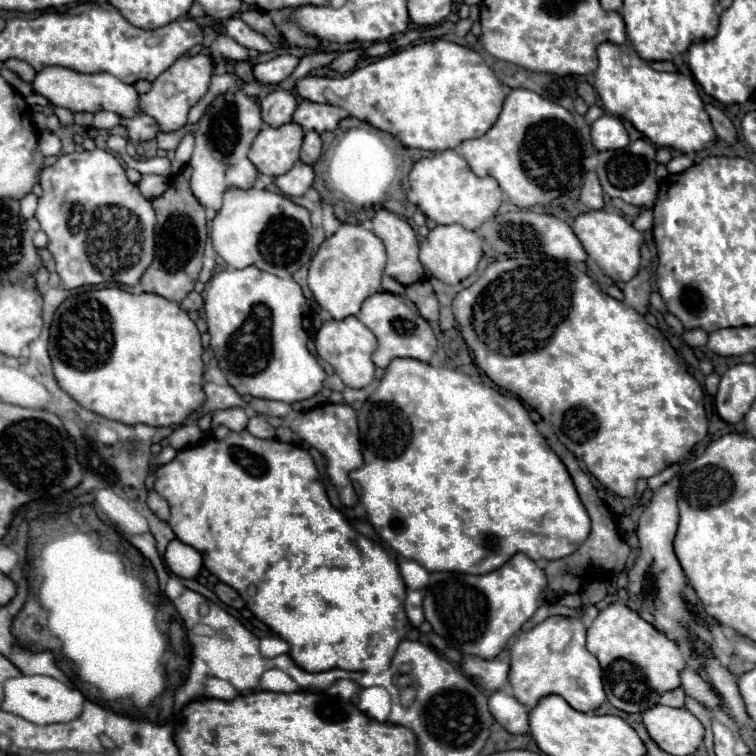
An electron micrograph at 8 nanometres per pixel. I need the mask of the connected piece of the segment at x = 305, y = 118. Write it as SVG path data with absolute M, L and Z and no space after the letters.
M303 100L293 112L293 122L299 124L305 132L335 130L339 124L339 108L331 104L315 104L315 102Z

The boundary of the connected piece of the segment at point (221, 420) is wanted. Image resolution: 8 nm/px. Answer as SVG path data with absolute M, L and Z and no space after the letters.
M243 408L219 410L219 412L215 412L215 416L213 416L213 428L219 426L219 424L223 424L223 426L227 426L229 430L235 430L235 432L245 430L247 422L249 422L249 416L247 416L247 412L245 412Z

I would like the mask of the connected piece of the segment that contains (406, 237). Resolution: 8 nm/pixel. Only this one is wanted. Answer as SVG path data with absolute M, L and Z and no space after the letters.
M385 208L373 216L373 232L383 240L387 248L385 274L395 278L399 284L409 286L425 278L423 264L419 262L419 242L409 222Z

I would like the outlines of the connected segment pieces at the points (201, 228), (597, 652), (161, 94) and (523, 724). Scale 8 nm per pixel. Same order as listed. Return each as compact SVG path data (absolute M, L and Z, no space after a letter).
M185 166L179 174L175 174L169 180L167 190L159 198L151 200L157 214L157 222L155 222L157 254L141 276L143 292L153 292L173 302L181 302L193 290L193 284L201 272L201 258L207 238L205 208L189 190L189 176L191 176L191 168Z
M613 602L599 612L587 628L587 650L599 660L607 700L619 710L643 712L657 704L657 694L681 686L679 672L685 664L681 650L627 604Z
M207 54L179 56L163 74L151 82L151 90L139 96L141 112L155 118L161 132L175 132L187 124L187 114L209 90L209 78L213 70L213 60Z
M493 692L489 696L489 712L493 718L511 734L529 732L529 708L517 702L513 696L503 692Z

